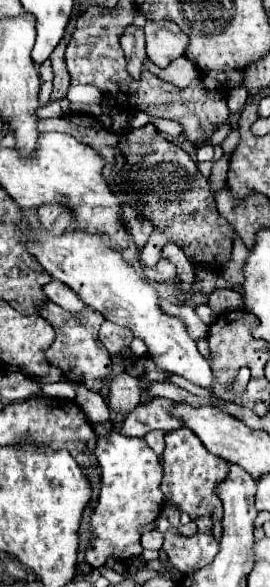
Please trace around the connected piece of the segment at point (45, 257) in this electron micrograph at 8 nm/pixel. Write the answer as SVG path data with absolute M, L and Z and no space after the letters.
M33 228L35 240L27 240L27 248L31 248L43 268L55 278L67 284L71 290L79 294L79 298L99 310L105 320L111 320L119 326L127 326L133 330L135 338L141 338L155 364L171 374L183 376L195 382L201 388L213 386L213 370L209 362L199 354L197 344L189 338L183 322L179 318L161 314L157 308L157 292L151 284L143 282L135 268L131 268L117 250L109 250L103 246L99 236L91 236L87 232L65 232L63 236L51 236L45 228Z

